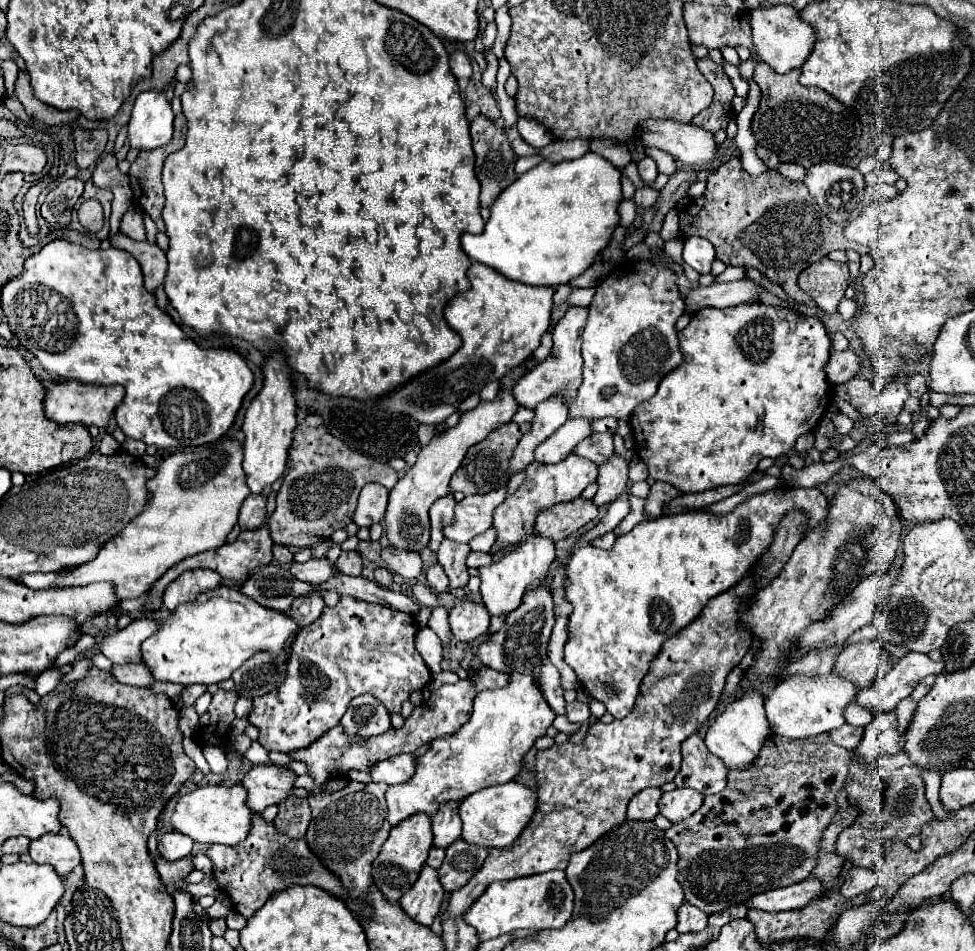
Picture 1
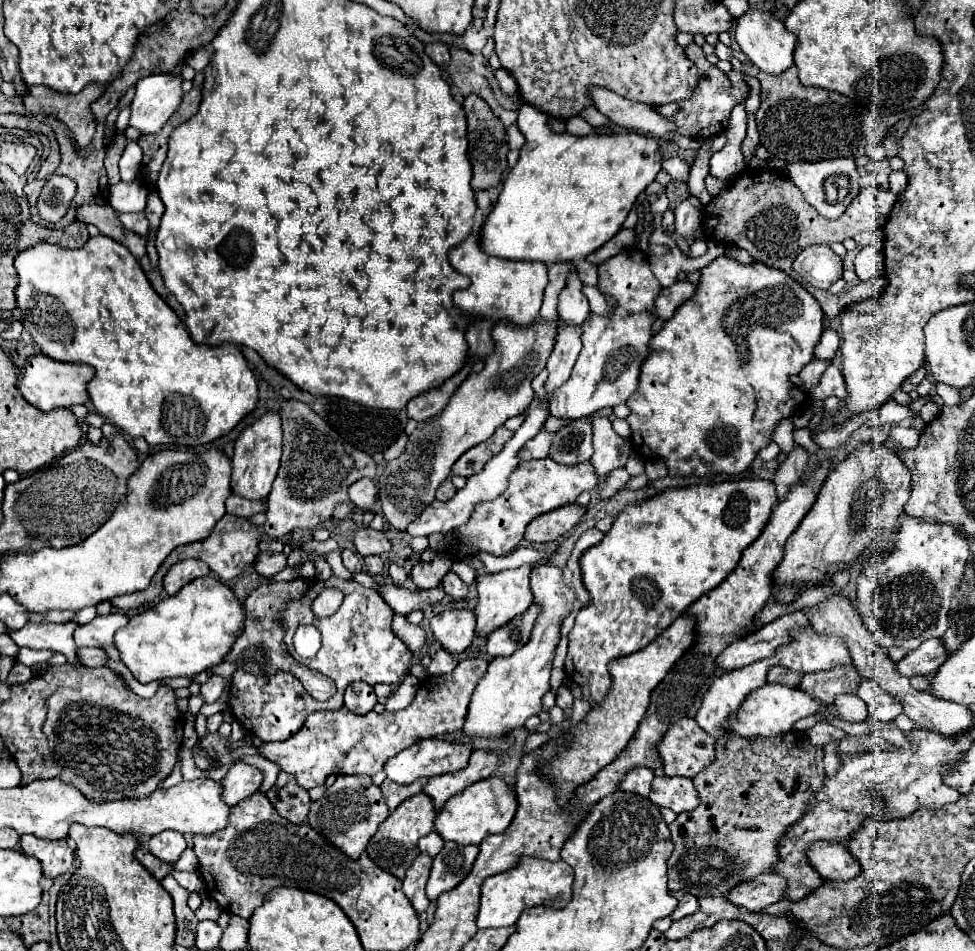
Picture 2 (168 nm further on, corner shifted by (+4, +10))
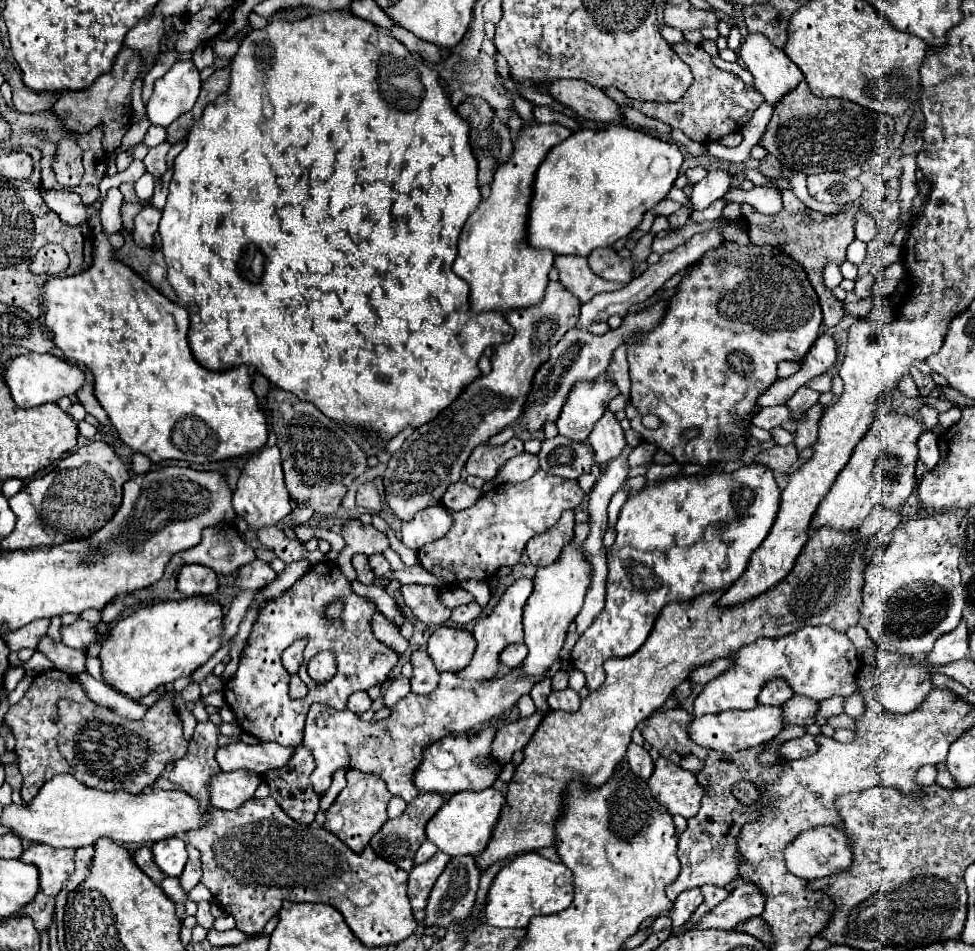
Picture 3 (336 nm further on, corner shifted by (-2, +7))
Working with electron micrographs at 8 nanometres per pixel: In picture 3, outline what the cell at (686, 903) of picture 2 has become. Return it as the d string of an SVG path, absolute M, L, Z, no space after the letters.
M689 889L689 891L683 891L677 899L675 899L675 905L673 909L669 911L669 917L673 919L673 927L681 927L689 915L703 903L703 895L699 889Z

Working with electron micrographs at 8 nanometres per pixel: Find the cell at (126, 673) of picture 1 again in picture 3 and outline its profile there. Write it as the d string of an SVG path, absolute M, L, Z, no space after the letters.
M49 637L41 639L41 643L37 645L37 651L45 653L59 671L65 671L69 675L79 675L85 671L87 651L71 649L71 647L65 647L63 643L53 643Z

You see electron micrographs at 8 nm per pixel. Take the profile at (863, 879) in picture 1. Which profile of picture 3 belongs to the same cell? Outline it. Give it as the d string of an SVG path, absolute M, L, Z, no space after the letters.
M815 827L799 835L787 849L785 849L785 865L787 869L803 879L821 879L827 875L835 875L841 871L849 871L853 863L853 853L845 833L837 827Z

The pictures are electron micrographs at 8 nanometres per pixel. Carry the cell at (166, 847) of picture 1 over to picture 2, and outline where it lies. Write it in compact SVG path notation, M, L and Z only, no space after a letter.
M159 832L149 840L149 850L159 860L175 864L185 850L185 838L181 832Z

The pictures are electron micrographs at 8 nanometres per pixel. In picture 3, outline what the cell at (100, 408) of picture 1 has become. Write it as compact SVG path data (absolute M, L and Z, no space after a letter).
M27 353L15 357L7 367L5 367L5 383L9 385L11 397L19 407L39 407L45 403L55 403L61 397L75 397L77 391L81 389L81 383L85 381L85 373L79 365L69 363L61 357L49 355L49 353Z

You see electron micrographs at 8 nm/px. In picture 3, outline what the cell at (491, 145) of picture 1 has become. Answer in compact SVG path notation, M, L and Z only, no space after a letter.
M467 97L457 107L457 111L471 125L471 149L473 149L473 157L477 159L477 165L479 165L479 185L489 185L493 181L497 167L501 167L501 163L505 163L513 153L513 141L511 141L509 127L499 121L495 111L481 97Z

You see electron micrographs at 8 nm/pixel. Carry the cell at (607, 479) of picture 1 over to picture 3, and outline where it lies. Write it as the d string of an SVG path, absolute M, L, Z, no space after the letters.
M609 409L595 423L587 441L595 451L595 461L603 463L603 465L609 463L611 459L615 459L617 455L621 455L621 451L627 445L627 441L623 437L623 429Z

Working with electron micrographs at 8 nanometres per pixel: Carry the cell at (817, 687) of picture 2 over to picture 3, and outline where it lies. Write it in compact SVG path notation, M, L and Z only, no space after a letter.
M793 695L785 705L785 719L793 725L811 725L815 721L815 715L819 711L819 701L805 697L805 695Z

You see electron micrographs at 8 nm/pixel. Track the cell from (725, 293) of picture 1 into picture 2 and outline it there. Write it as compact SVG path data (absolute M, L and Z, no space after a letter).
M675 282L673 286L669 288L663 288L661 294L655 298L655 306L653 306L653 314L655 318L661 318L661 320L669 320L673 316L673 312L677 310L677 306L681 306L687 298L693 296L695 292L695 284L691 282Z

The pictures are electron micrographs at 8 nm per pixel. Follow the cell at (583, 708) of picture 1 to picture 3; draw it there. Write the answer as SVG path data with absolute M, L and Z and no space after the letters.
M563 689L563 691L551 691L549 695L549 705L551 709L561 709L561 711L567 711L567 713L575 713L579 709L579 695L573 691L573 689Z

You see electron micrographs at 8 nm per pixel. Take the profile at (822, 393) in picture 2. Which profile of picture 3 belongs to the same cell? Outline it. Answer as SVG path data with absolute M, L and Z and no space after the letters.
M829 373L819 375L817 379L811 379L811 381L809 381L809 387L813 387L815 391L821 391L821 393L831 391L831 385L833 385L833 377L831 377Z

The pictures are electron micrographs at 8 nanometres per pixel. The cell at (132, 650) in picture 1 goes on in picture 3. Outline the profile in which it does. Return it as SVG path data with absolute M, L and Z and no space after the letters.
M77 621L69 627L61 627L61 641L67 647L75 647L75 649L87 649L89 645L93 645L97 641L99 633L95 629L93 623L89 621Z

